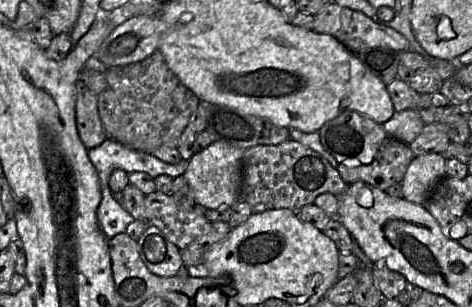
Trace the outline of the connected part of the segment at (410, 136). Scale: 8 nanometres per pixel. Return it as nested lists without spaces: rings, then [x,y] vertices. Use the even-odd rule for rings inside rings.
[[[407,109],[393,114],[393,116],[382,124],[389,137],[410,144],[421,133],[425,126],[419,109]]]

